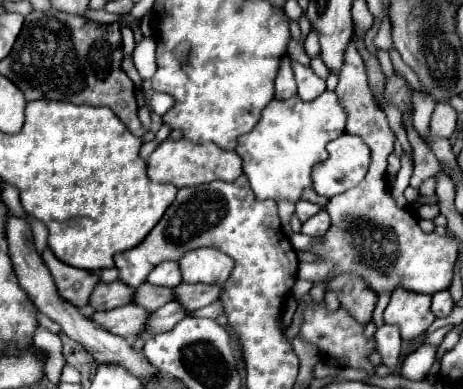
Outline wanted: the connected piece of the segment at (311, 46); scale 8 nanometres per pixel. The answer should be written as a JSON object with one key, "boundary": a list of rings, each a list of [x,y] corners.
{"boundary":[[[312,29],[310,35],[306,37],[306,43],[304,43],[304,51],[308,53],[308,57],[318,57],[320,55],[320,45],[318,45],[318,33]]]}

